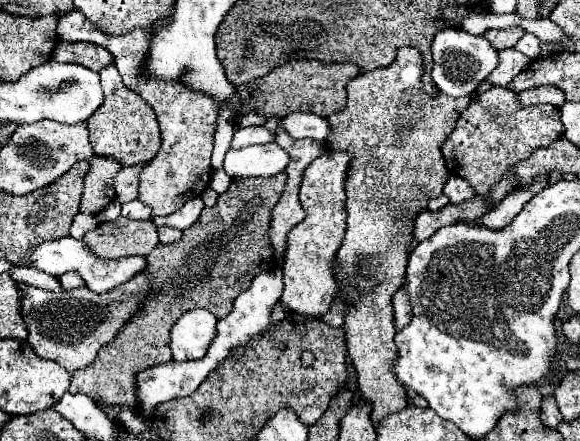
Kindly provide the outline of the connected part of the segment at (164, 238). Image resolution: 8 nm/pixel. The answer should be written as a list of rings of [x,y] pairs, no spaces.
[[[158,227],[158,239],[160,243],[174,243],[182,237],[182,231],[180,229],[174,229],[174,227]]]

